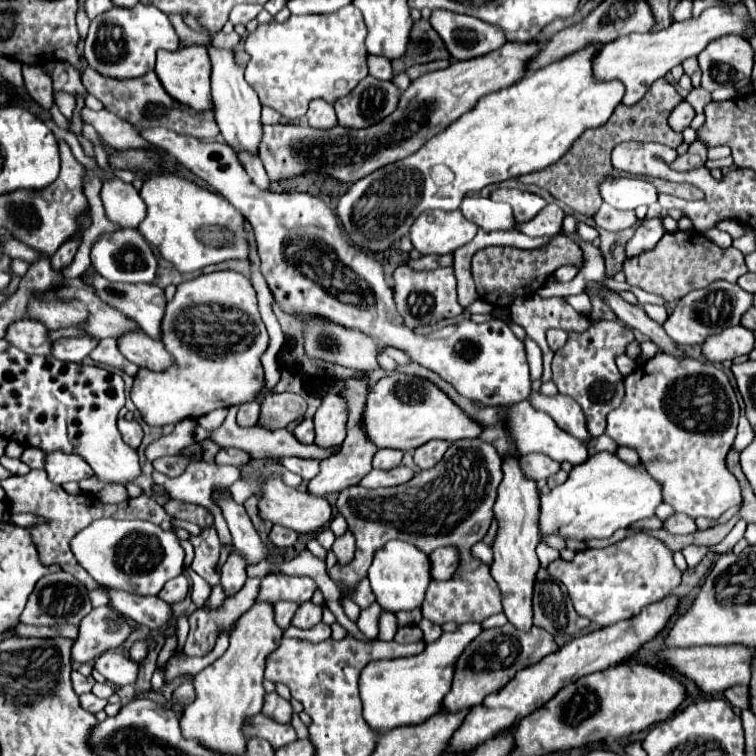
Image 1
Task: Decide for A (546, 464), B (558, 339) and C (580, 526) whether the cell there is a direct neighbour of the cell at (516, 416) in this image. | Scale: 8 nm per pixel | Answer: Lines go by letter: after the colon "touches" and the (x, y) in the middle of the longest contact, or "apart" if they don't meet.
A: touches (543, 453)
B: apart
C: touches (582, 461)

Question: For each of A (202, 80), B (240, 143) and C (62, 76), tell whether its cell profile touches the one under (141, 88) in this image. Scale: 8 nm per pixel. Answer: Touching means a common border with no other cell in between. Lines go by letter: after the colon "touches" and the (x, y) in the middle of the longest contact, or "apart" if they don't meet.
A: touches (178, 101)
B: touches (216, 123)
C: touches (83, 85)

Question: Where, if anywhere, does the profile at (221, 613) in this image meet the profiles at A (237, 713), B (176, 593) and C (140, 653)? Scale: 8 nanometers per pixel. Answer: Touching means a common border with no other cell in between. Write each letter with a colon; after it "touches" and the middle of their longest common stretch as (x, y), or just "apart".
A: touches (242, 615)
B: apart
C: apart

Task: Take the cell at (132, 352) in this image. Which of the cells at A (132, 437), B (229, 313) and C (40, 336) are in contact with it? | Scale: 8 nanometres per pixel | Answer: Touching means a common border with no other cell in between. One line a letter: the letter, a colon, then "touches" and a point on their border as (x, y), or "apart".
A: apart
B: touches (166, 367)
C: apart

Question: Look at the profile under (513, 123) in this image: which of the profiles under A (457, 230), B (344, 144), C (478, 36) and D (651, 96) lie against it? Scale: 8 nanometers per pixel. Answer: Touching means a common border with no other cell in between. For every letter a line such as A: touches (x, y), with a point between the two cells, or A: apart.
A: touches (430, 211)
B: touches (442, 131)
C: apart
D: touches (570, 145)

